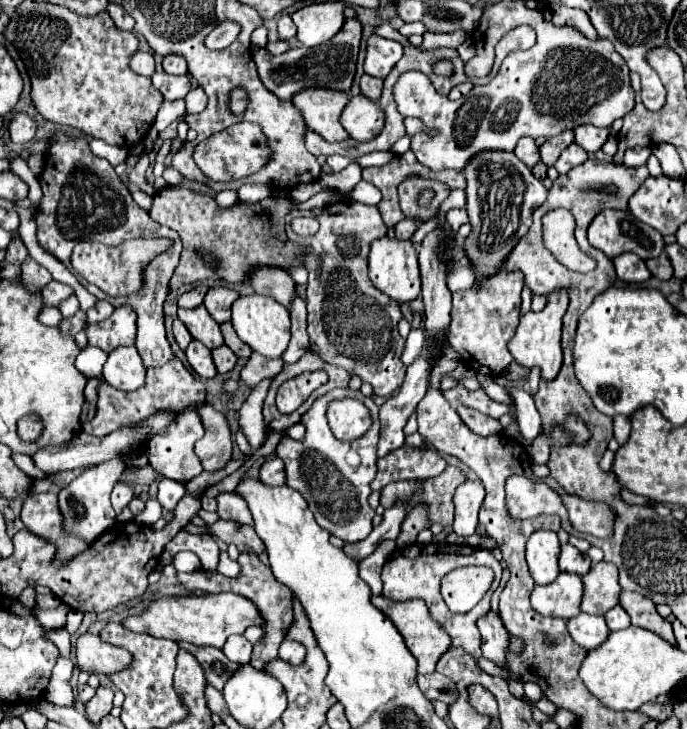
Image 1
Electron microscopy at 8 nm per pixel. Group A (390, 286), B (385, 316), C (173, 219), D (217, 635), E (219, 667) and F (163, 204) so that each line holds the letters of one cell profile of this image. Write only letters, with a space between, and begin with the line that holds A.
A
B
C F
D
E

